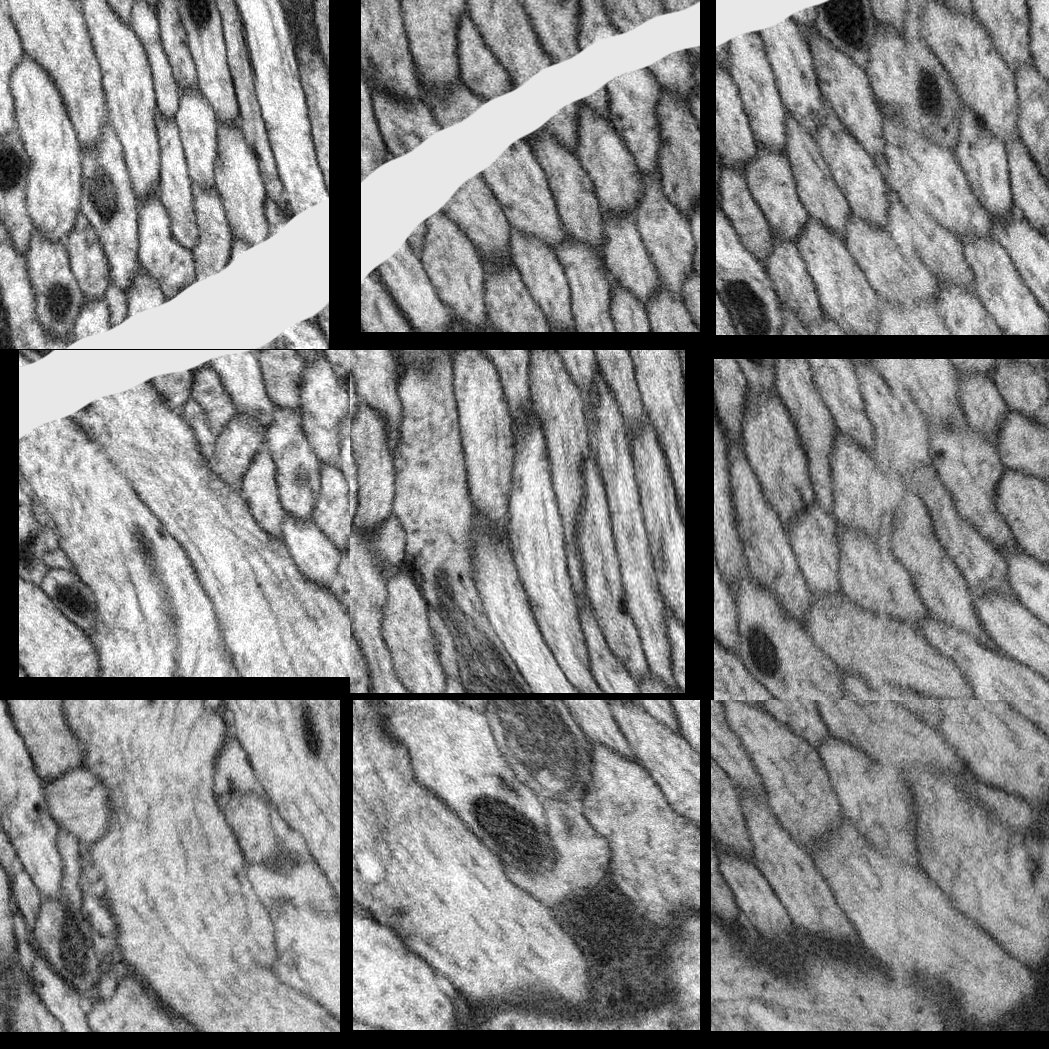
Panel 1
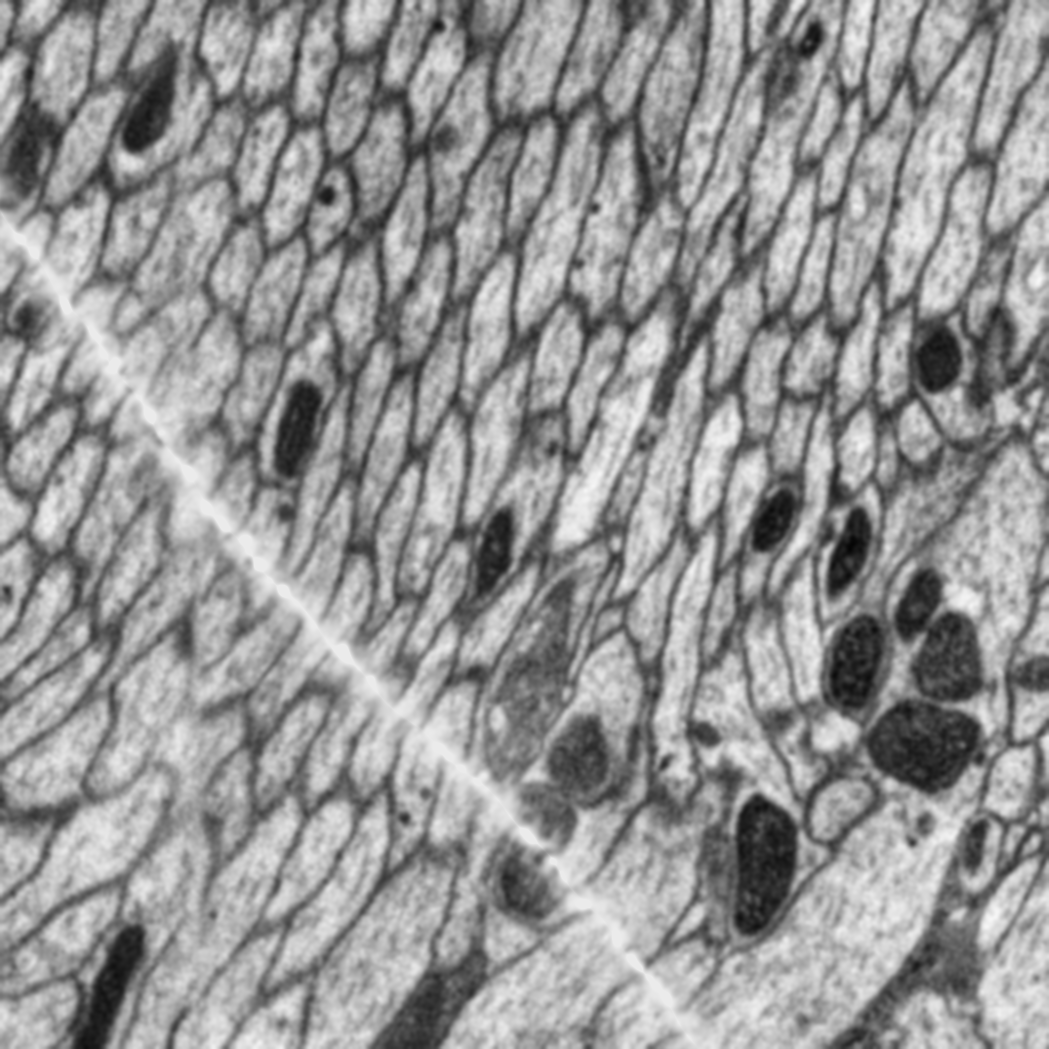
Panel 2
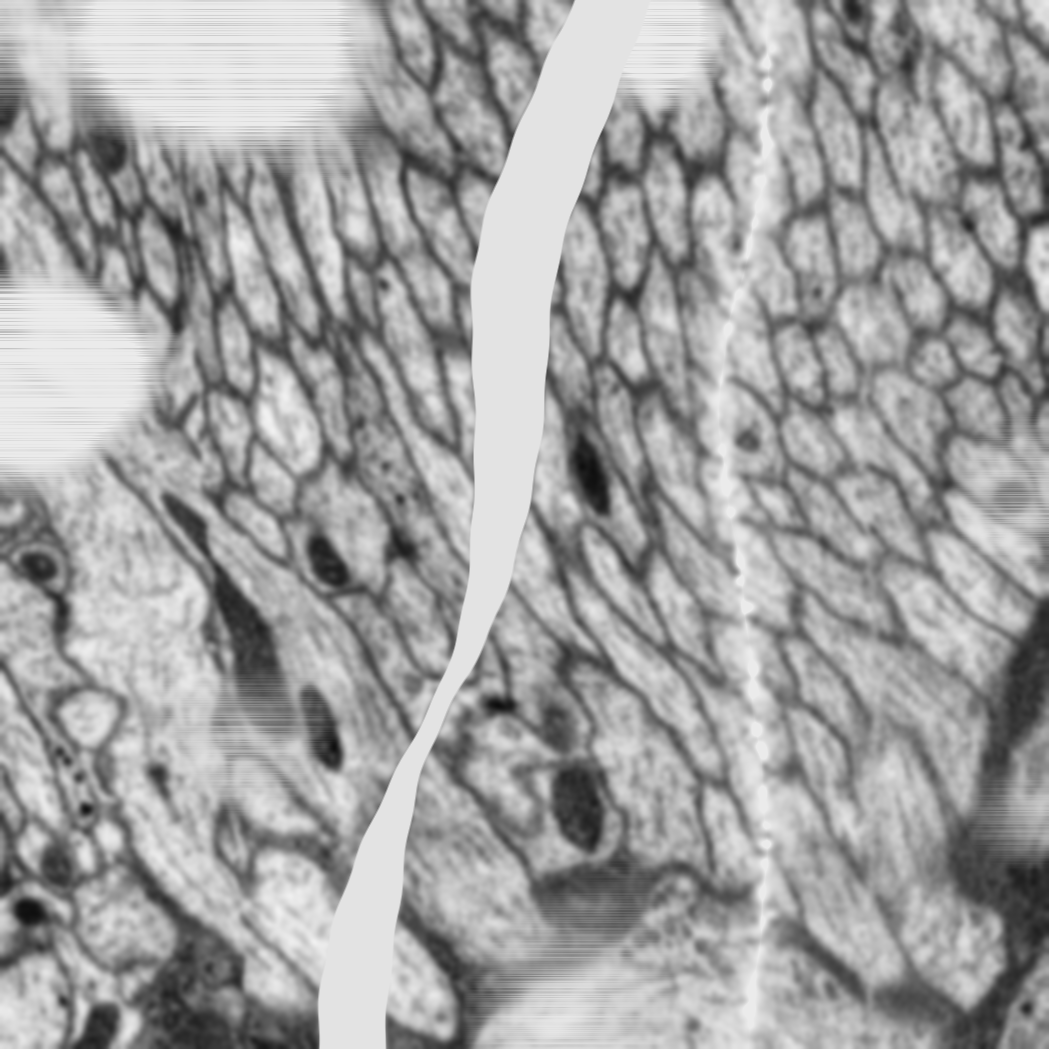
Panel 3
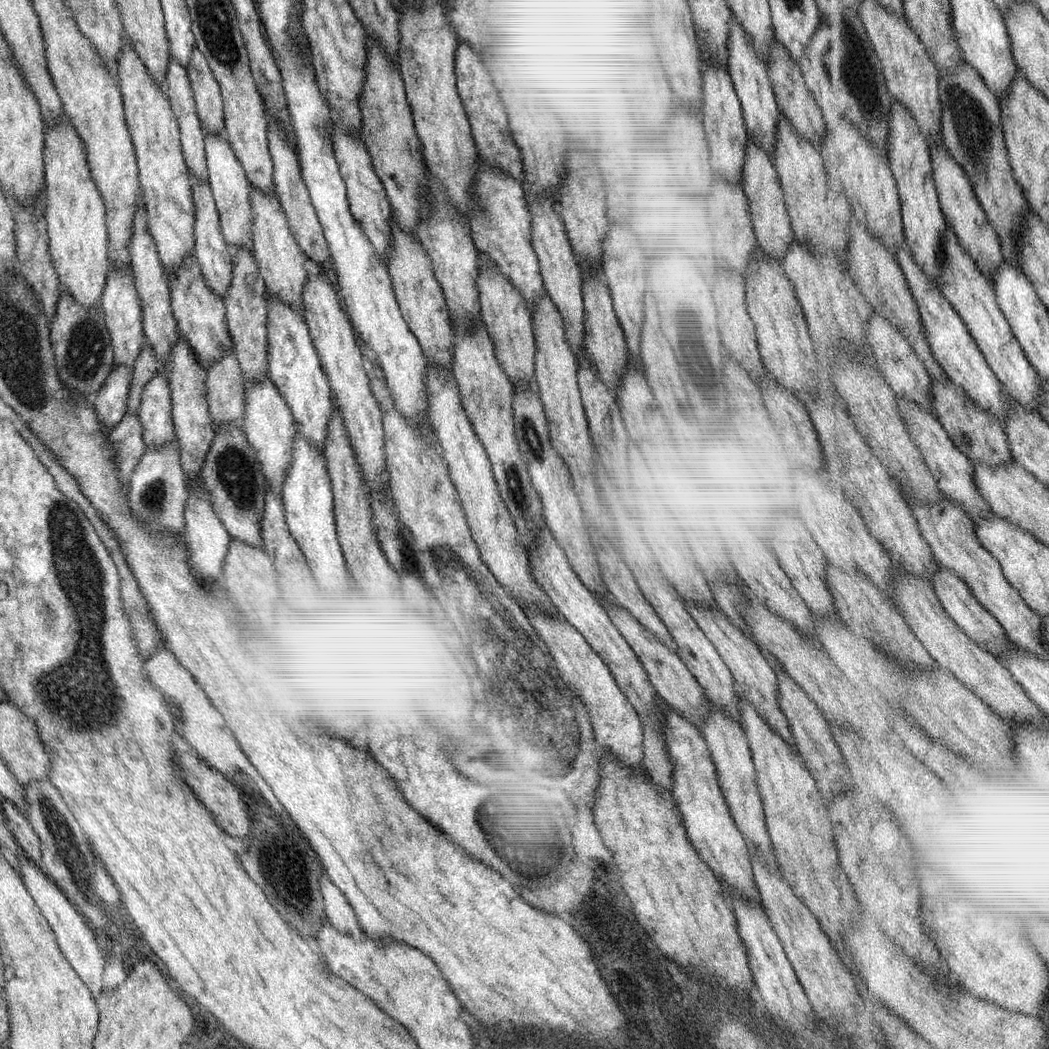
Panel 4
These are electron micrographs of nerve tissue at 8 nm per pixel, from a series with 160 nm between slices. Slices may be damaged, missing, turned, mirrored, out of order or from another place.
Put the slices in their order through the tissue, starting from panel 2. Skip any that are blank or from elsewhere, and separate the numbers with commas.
2, 4, 1, 3

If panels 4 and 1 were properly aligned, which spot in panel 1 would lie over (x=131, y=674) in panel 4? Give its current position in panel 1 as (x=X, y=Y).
(x=182, y=721)

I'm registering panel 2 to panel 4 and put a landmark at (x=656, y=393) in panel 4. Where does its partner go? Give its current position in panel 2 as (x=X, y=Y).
(x=353, y=420)

